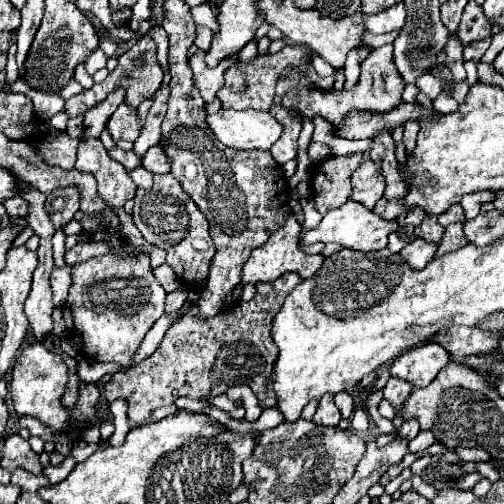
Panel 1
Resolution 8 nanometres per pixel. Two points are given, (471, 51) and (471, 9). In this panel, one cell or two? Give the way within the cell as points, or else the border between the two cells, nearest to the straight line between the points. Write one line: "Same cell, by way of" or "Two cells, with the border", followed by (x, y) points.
Two cells, with the border (464, 46), (467, 46), (469, 43), (472, 43), (473, 41), (486, 39), (487, 37), (492, 36)

